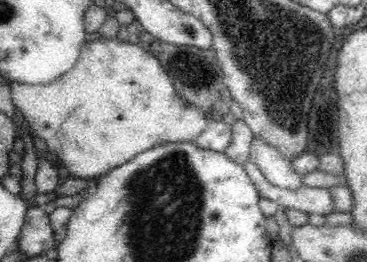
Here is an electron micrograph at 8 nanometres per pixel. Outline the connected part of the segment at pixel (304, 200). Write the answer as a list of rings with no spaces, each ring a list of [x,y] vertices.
[[[247,160],[244,171],[249,176],[250,181],[257,189],[258,195],[261,198],[274,201],[281,207],[302,211],[307,215],[327,215],[333,212],[333,201],[327,188],[312,189],[311,187],[301,187],[297,190],[283,190],[279,187],[270,185],[257,170],[255,165],[252,165]]]

